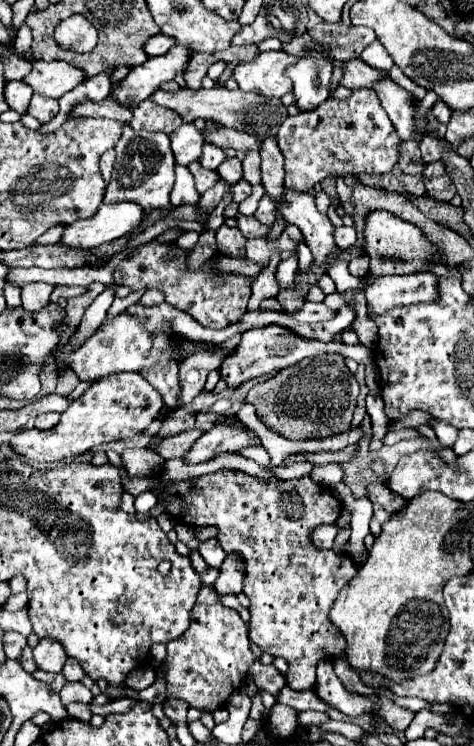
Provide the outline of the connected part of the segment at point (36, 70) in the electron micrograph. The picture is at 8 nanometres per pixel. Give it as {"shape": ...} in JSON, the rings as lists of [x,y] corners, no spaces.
{"shape":[[[32,62],[32,72],[22,80],[32,86],[34,92],[48,98],[62,98],[66,92],[76,88],[86,76],[82,70],[66,64],[66,62]]]}

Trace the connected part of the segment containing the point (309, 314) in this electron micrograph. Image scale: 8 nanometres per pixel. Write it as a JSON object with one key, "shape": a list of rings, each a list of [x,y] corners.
{"shape":[[[306,302],[300,312],[292,314],[292,318],[298,320],[298,322],[324,322],[324,320],[334,318],[336,314],[338,314],[338,310],[330,310],[330,308],[326,308],[324,304]]]}

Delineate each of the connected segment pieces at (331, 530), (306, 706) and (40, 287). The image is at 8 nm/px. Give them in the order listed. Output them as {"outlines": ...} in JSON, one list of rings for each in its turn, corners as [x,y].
{"outlines":[[[[322,524],[314,530],[312,534],[312,540],[318,548],[332,548],[334,544],[334,538],[336,538],[336,532],[338,532],[338,526],[336,524]]],[[[284,686],[280,690],[280,694],[276,696],[276,702],[280,704],[286,704],[294,710],[320,710],[320,712],[326,712],[326,704],[322,704],[322,700],[318,700],[318,696],[314,696],[314,690],[292,690],[288,686]]],[[[44,282],[26,284],[26,286],[22,288],[22,306],[24,306],[28,312],[38,312],[40,308],[44,308],[44,306],[48,304],[50,294],[52,294],[50,284],[44,284]]]]}

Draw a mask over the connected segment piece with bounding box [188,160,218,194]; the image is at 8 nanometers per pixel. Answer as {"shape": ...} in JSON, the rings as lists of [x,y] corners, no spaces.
{"shape":[[[196,160],[196,162],[190,162],[190,164],[188,164],[188,170],[190,170],[192,176],[194,176],[194,184],[196,184],[198,194],[204,194],[208,188],[212,188],[214,180],[218,180],[218,172],[202,168],[202,166],[198,164],[198,160]]]}

